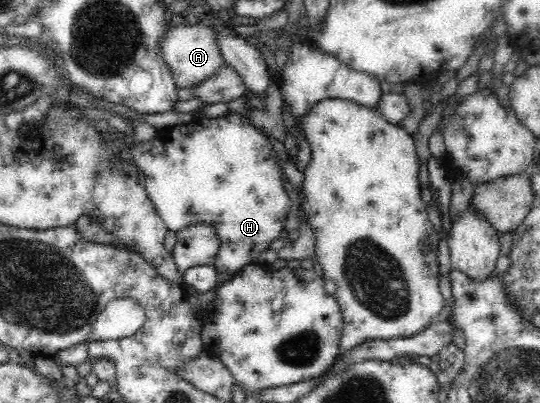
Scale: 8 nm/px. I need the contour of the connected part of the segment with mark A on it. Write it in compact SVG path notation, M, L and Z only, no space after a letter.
M190 25L170 28L170 32L167 30L163 32L161 38L155 43L155 47L164 64L168 65L176 86L181 89L195 89L197 86L190 86L190 84L204 82L225 64L218 43L216 43L216 31L210 26Z

